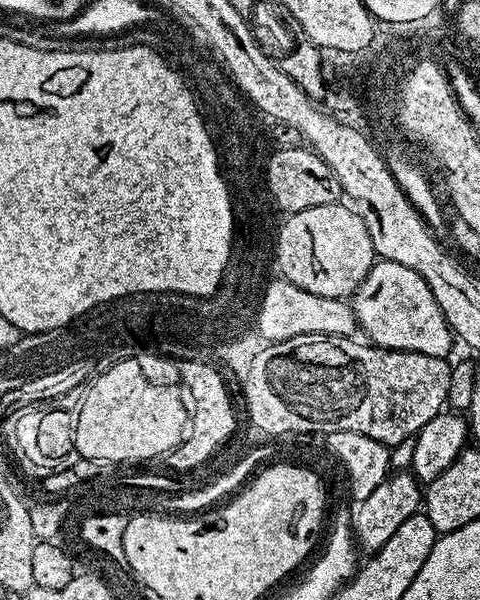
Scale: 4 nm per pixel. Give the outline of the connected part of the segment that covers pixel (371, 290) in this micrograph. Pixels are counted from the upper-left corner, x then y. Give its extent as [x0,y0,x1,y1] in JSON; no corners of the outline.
[352,260,452,359]

